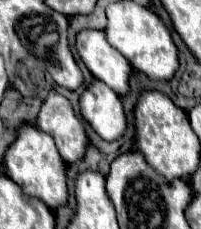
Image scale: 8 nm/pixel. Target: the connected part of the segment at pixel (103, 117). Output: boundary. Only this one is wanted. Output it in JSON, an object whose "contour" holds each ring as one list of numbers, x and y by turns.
{"contour":[[98,79,82,93,80,111,104,141,116,141,126,131,126,115,120,97]]}

